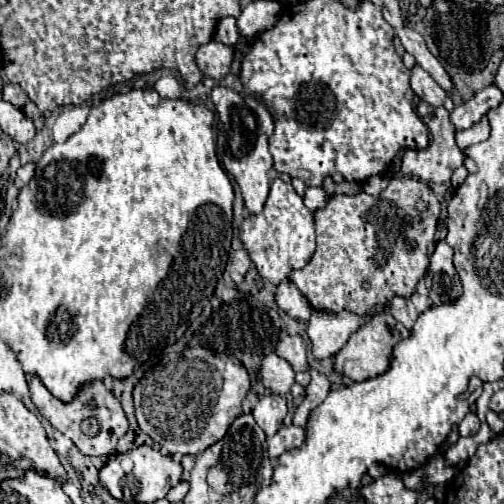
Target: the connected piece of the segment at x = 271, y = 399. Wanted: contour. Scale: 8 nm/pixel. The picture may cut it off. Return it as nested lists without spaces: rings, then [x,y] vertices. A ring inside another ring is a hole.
[[[266,395],[252,409],[256,423],[264,429],[264,433],[268,437],[272,437],[282,427],[284,417],[282,417],[282,411],[280,411],[280,403],[284,403],[284,399],[280,395]]]

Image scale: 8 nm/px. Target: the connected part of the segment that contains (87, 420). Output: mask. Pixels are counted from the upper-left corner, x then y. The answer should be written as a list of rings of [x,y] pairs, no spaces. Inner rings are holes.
[[[32,377],[28,387],[32,393],[32,403],[42,413],[42,417],[46,417],[58,431],[70,437],[84,455],[108,455],[116,447],[118,437],[128,431],[124,409],[120,407],[118,399],[110,391],[106,391],[102,381],[84,385],[72,403],[62,403],[60,399],[52,397],[52,393],[42,385],[38,377]]]

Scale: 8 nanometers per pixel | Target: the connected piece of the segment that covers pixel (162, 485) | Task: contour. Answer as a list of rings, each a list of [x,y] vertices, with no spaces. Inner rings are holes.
[[[142,445],[134,451],[116,455],[112,461],[108,461],[100,469],[100,483],[110,491],[112,497],[120,501],[138,501],[138,503],[154,503],[158,499],[164,499],[170,487],[174,487],[180,481],[182,465],[172,461],[168,455],[160,455],[148,445]]]

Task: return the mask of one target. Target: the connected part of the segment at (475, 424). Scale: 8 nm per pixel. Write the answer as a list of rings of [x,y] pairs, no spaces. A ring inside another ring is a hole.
[[[468,413],[468,415],[462,419],[462,423],[458,425],[458,431],[460,431],[462,437],[474,435],[474,433],[478,433],[478,429],[480,429],[480,419],[476,417],[476,413]]]

